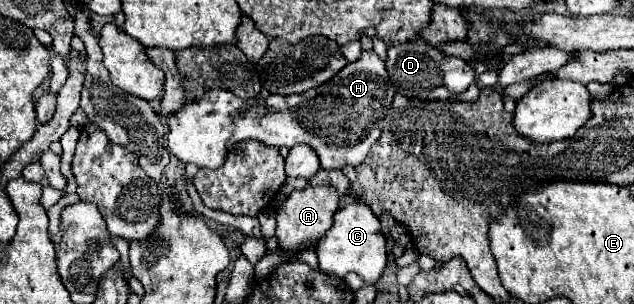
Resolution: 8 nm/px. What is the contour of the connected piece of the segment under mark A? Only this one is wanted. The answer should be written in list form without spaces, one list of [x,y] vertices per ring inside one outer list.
[[[305,186],[303,190],[293,192],[283,206],[277,210],[277,240],[279,240],[279,250],[283,252],[295,252],[303,244],[319,242],[325,232],[333,224],[333,214],[339,208],[339,196],[333,188],[329,186]]]

